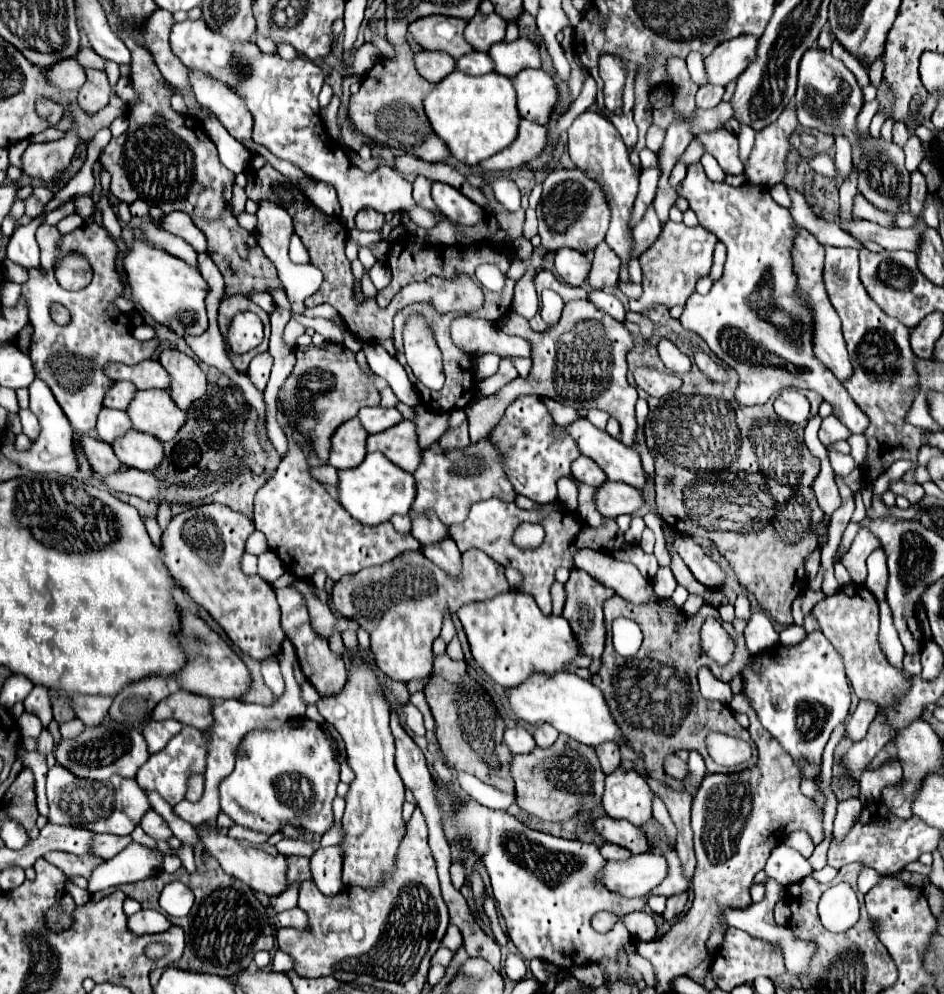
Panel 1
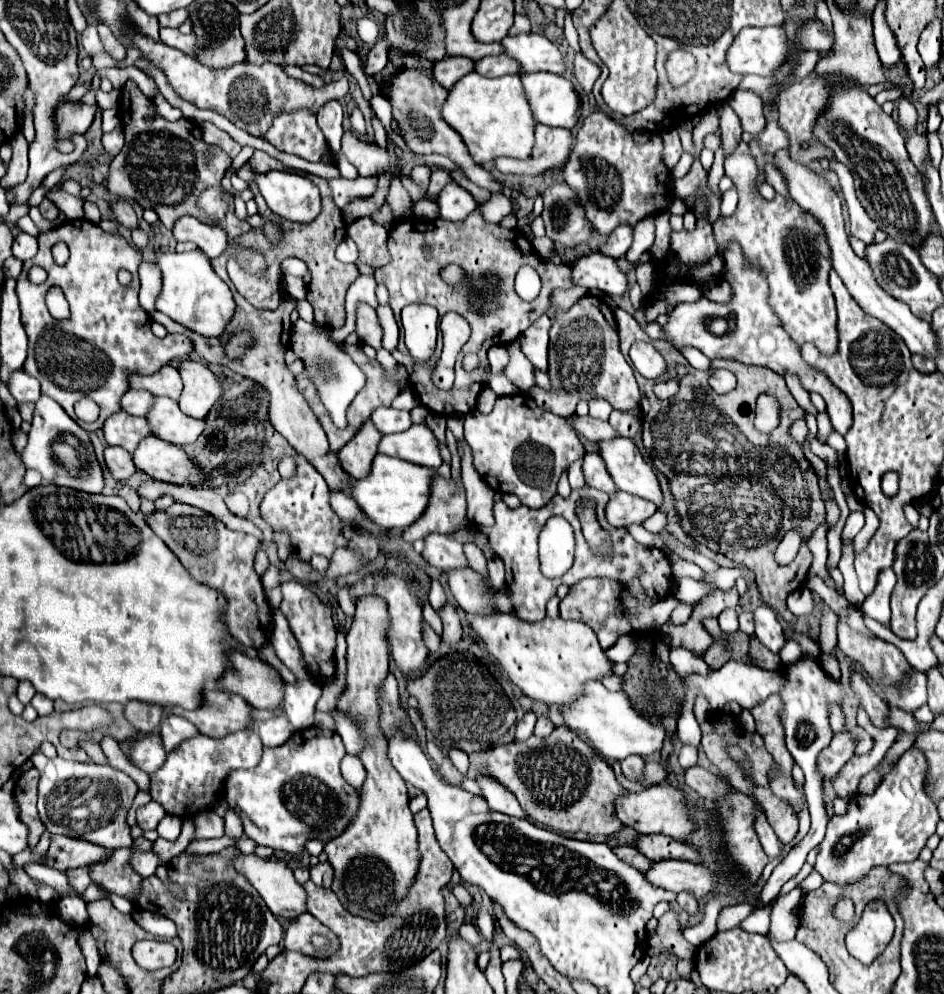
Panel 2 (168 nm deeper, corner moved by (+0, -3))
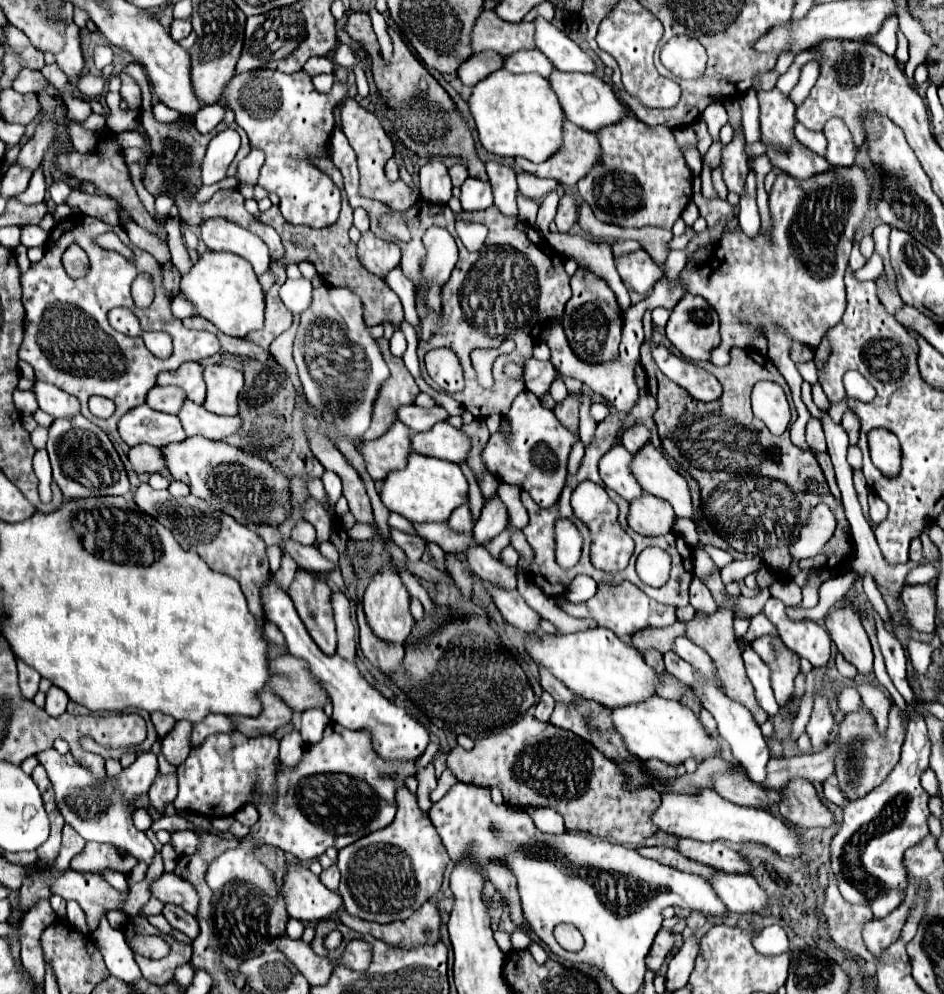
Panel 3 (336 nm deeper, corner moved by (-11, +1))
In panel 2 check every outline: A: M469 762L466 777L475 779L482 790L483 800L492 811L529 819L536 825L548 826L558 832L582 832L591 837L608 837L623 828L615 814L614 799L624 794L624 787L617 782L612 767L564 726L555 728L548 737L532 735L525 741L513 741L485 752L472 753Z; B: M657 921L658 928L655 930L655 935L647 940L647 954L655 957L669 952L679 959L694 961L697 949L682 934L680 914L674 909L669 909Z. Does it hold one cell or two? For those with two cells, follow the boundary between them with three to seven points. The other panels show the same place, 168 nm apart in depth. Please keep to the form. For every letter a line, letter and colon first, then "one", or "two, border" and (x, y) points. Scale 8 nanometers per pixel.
A: two, border (474, 778), (487, 775), (501, 783), (516, 798), (527, 818)
B: one

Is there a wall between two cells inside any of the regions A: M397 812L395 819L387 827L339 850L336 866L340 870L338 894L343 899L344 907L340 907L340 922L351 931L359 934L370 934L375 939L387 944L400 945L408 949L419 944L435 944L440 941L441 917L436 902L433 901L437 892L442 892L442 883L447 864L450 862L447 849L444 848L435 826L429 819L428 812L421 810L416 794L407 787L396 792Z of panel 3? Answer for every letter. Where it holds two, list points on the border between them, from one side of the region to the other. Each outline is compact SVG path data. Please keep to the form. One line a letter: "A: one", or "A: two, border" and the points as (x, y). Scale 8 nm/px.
A: two, border (432, 900), (425, 901), (409, 917), (387, 923), (351, 915), (344, 906)

